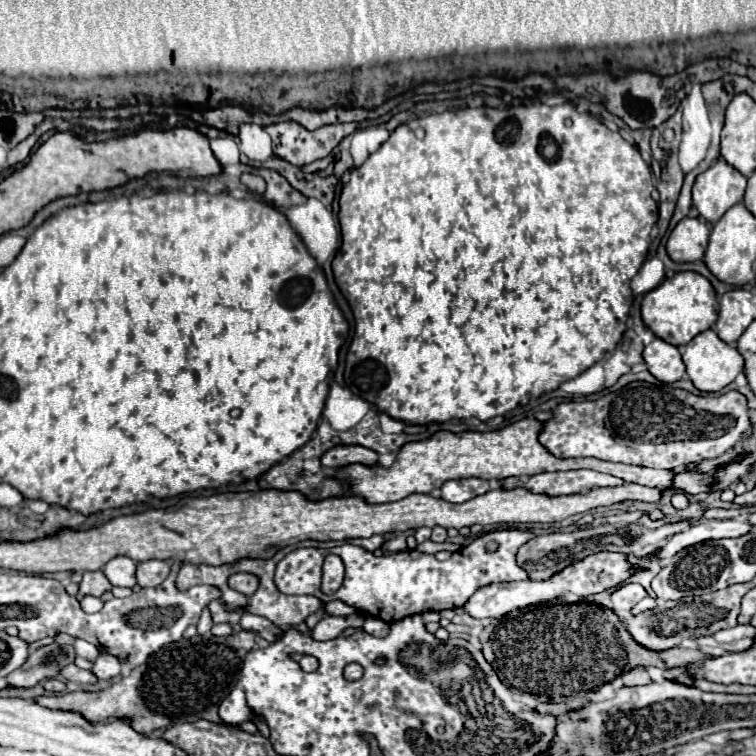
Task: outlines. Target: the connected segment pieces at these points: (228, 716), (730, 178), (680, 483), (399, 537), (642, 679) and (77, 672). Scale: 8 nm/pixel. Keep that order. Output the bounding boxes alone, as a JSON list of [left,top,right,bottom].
[[218,687,254,725],[692,157,746,223],[674,457,726,493],[382,529,416,553],[614,667,650,687],[60,663,96,683]]

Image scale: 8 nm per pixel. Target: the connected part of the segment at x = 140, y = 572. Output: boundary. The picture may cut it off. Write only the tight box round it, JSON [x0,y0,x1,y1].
[136,561,170,587]

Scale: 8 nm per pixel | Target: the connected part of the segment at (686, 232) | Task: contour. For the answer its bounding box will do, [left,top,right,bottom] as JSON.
[666,217,710,261]

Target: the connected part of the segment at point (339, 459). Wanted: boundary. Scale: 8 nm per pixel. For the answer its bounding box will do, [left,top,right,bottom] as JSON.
[322,445,378,469]

